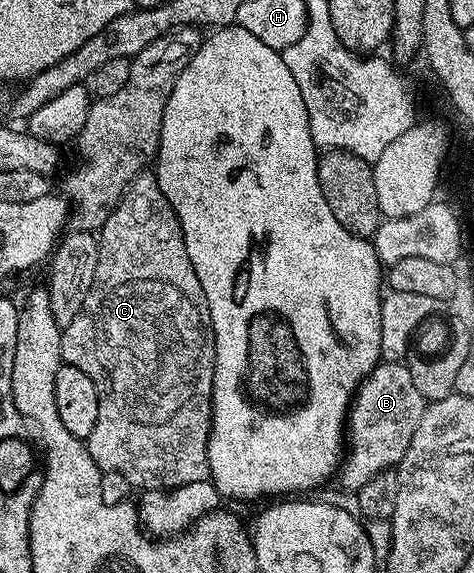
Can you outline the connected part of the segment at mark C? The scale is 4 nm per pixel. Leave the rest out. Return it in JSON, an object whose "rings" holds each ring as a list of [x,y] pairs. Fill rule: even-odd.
{"rings":[[[142,175],[133,180],[133,184],[125,191],[124,197],[113,209],[99,230],[99,267],[95,267],[95,283],[91,283],[91,291],[87,299],[83,299],[83,307],[69,325],[64,326],[61,334],[61,360],[71,367],[79,367],[91,383],[95,383],[95,391],[99,395],[99,419],[95,419],[95,431],[87,438],[91,459],[100,467],[102,474],[118,473],[137,491],[146,489],[178,489],[187,483],[199,483],[209,477],[209,432],[213,422],[213,380],[217,364],[215,363],[215,335],[211,323],[211,311],[207,307],[207,299],[203,295],[203,287],[199,283],[199,275],[195,275],[195,267],[191,267],[191,259],[187,255],[187,247],[183,243],[181,224],[177,213],[157,186],[156,176]]]}

